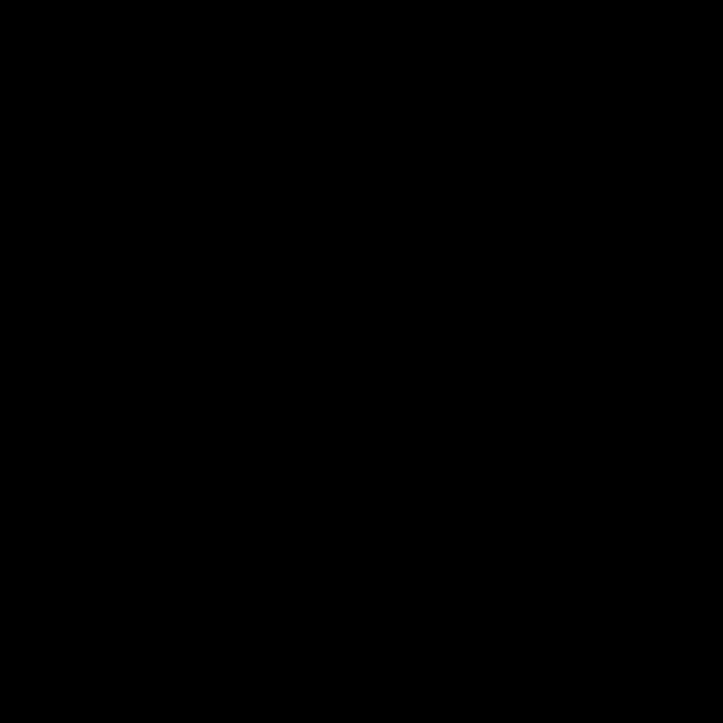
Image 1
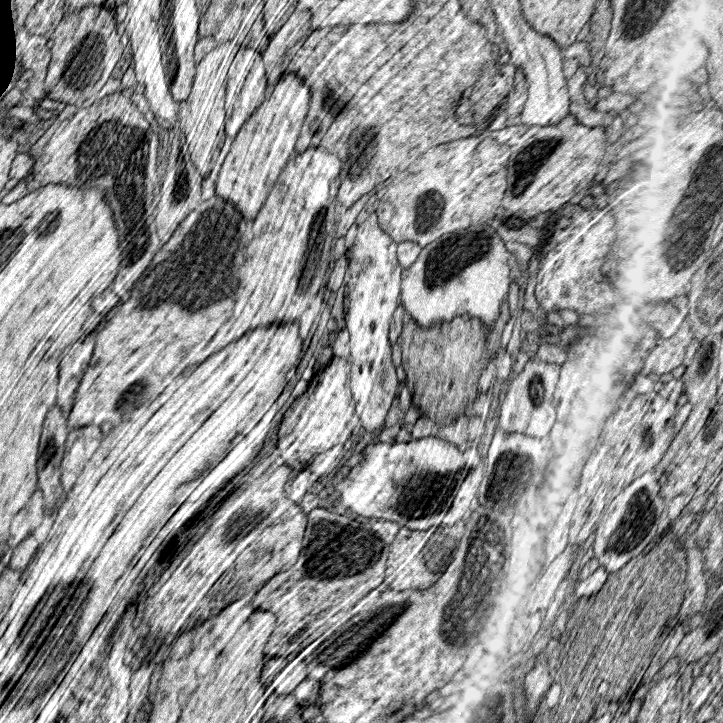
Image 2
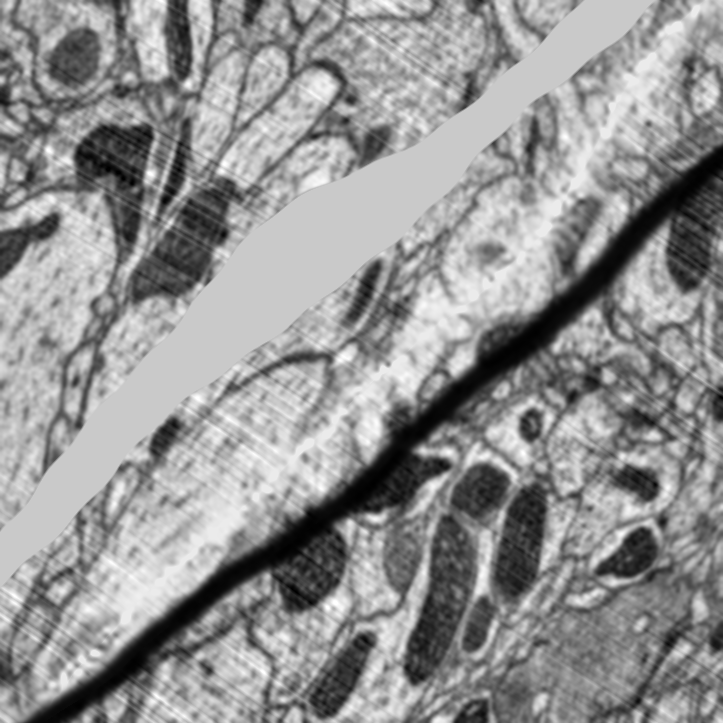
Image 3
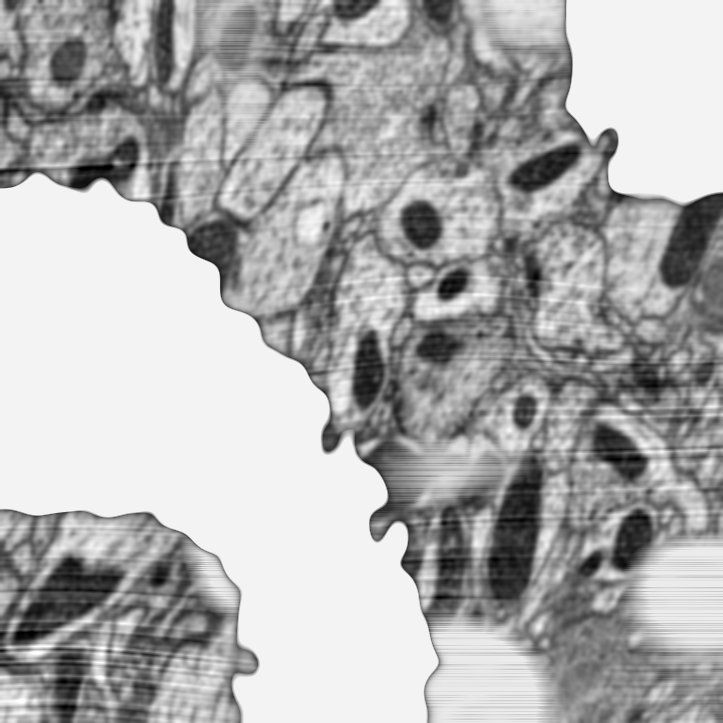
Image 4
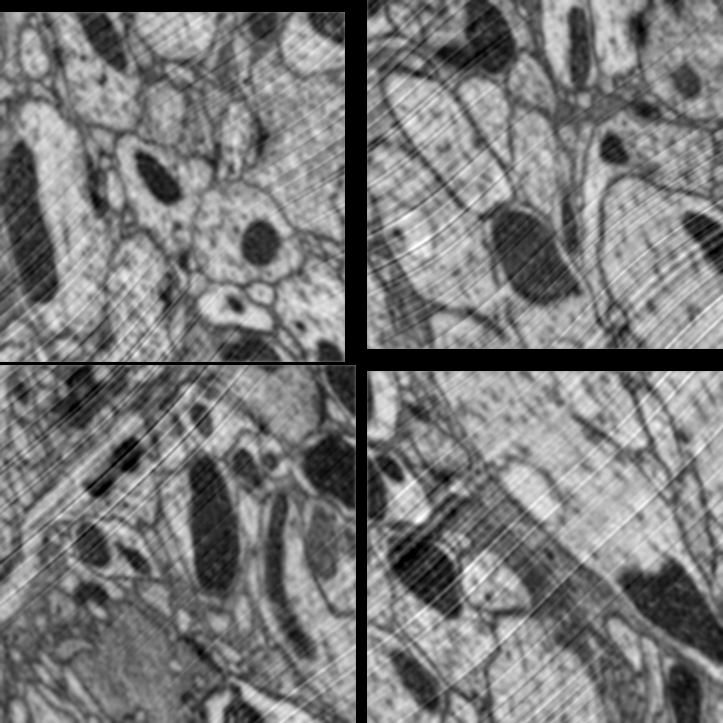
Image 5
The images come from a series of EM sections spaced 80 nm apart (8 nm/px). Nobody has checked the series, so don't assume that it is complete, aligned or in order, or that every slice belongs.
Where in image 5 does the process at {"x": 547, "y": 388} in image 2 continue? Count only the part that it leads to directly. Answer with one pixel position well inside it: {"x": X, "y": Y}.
{"x": 217, "y": 424}

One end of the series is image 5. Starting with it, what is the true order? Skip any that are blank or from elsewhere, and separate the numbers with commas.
5, 4, 3, 2

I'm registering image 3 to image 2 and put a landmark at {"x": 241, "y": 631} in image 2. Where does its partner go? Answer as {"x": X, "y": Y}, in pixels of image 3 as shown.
{"x": 242, "y": 669}

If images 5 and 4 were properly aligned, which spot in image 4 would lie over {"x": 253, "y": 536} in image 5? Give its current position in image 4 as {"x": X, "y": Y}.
{"x": 470, "y": 549}

